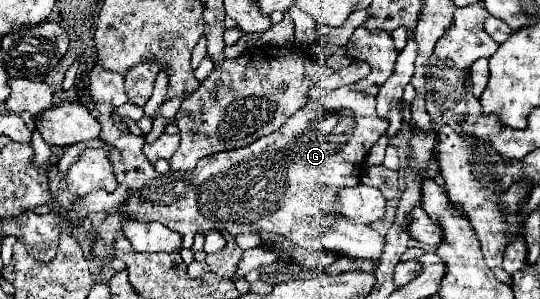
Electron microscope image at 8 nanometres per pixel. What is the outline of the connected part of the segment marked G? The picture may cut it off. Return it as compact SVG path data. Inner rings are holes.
M360 26L346 46L354 58L371 65L372 70L366 78L336 88L322 98L308 100L304 108L290 116L276 132L242 150L212 154L202 158L194 170L170 170L166 174L158 174L144 156L142 146L146 140L142 136L122 134L112 120L112 110L128 102L124 78L94 66L90 74L90 94L100 112L100 138L112 150L110 156L116 180L126 184L132 194L132 200L126 206L120 206L120 212L126 212L136 220L154 220L170 226L170 230L182 234L182 244L186 248L192 246L198 232L224 228L232 236L260 230L274 232L306 250L326 250L320 244L322 222L326 220L324 210L336 204L338 190L360 184L362 164L370 148L388 128L388 122L376 114L376 94L392 74L398 56L392 34L386 30L372 32ZM314 122L318 122L316 130L310 128Z

